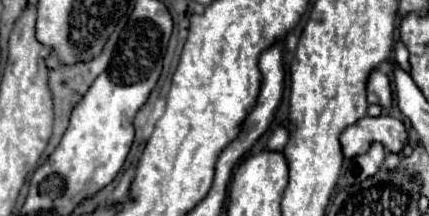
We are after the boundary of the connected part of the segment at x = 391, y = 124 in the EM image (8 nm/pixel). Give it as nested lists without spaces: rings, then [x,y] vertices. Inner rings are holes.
[[[381,114],[377,118],[365,116],[341,134],[345,158],[365,154],[371,148],[371,142],[379,142],[387,152],[399,154],[409,142],[409,132],[401,120]]]

